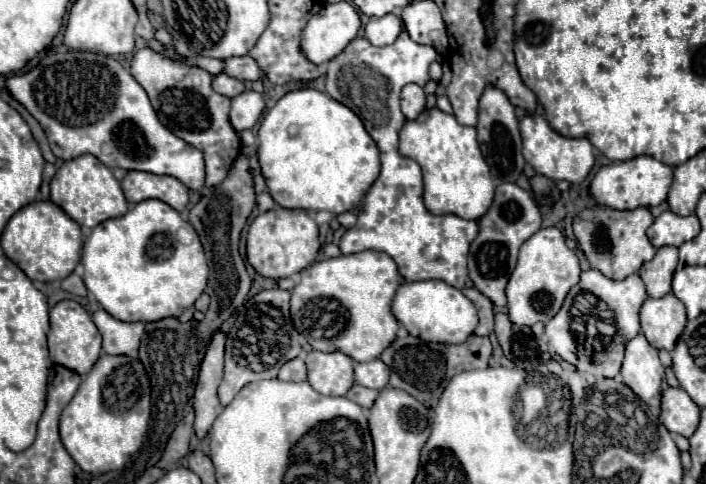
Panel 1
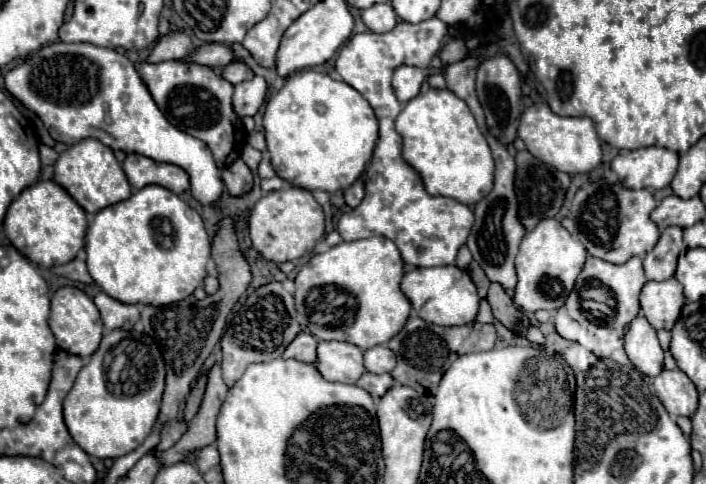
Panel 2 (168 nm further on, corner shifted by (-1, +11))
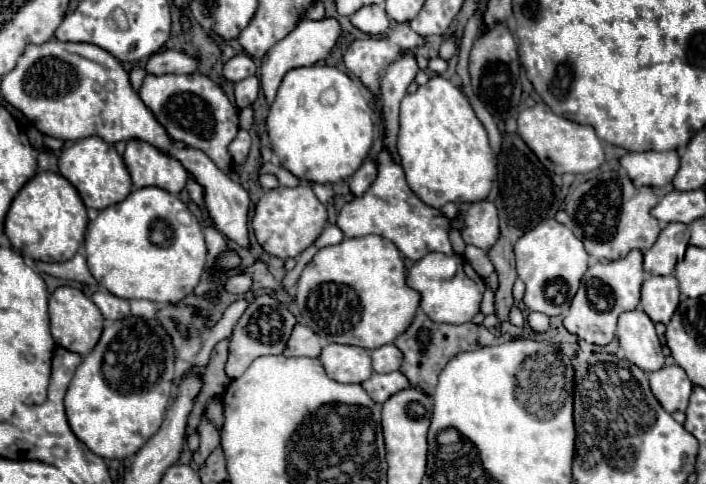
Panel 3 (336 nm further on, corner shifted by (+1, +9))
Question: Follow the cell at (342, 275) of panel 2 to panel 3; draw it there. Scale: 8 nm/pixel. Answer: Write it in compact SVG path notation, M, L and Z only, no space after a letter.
M362 236L362 238L344 238L340 244L326 246L322 250L318 250L316 256L312 258L312 262L306 264L306 268L302 270L302 276L296 284L294 302L298 306L298 322L312 328L320 338L324 338L328 342L336 342L336 344L352 344L352 346L360 346L360 348L366 348L366 350L374 350L374 348L380 348L384 344L392 344L396 340L396 336L400 336L410 326L410 322L416 314L416 308L420 304L420 294L406 284L406 268L404 268L404 260L402 260L398 248L382 236Z

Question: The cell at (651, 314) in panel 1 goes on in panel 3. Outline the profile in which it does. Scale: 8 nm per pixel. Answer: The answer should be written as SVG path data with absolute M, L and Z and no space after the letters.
M650 276L642 284L642 310L652 322L668 324L680 302L680 290L676 276Z

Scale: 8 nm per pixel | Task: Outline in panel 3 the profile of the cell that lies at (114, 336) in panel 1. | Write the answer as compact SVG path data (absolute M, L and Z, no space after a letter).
M98 290L92 294L94 304L100 308L106 320L122 320L130 314L130 304L124 298L118 298L106 290Z

